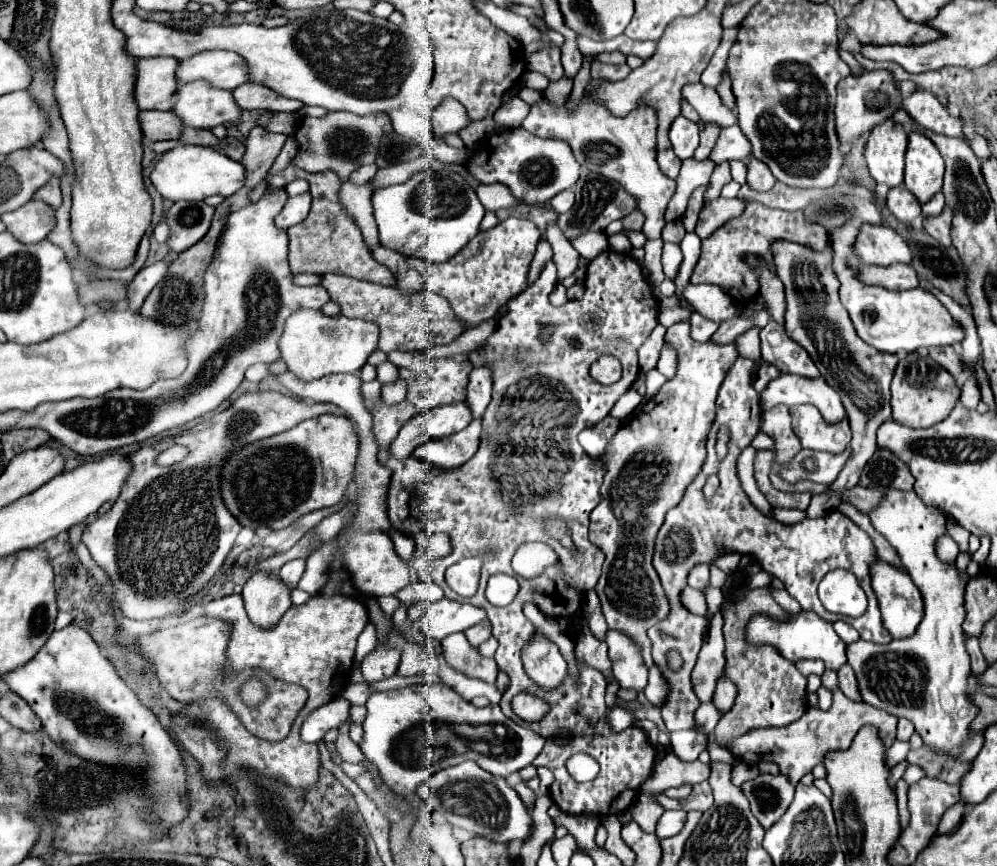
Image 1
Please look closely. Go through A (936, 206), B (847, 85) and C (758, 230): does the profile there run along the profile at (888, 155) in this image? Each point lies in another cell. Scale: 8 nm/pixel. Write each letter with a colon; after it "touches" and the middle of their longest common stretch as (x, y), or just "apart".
A: apart
B: touches (878, 125)
C: apart

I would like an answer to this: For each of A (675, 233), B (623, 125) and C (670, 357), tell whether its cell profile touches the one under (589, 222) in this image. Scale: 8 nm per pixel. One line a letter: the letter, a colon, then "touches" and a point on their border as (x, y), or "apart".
A: apart
B: touches (620, 184)
C: apart

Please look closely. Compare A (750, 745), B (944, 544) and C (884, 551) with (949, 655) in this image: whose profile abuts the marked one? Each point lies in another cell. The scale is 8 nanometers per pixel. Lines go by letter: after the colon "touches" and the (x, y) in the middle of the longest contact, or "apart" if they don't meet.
A: touches (879, 708)
B: touches (935, 552)
C: touches (893, 547)

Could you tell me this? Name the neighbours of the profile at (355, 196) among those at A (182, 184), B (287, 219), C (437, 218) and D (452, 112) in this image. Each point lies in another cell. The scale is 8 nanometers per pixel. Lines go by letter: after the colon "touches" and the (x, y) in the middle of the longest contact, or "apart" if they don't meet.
A: apart
B: apart
C: touches (373, 216)
D: apart

